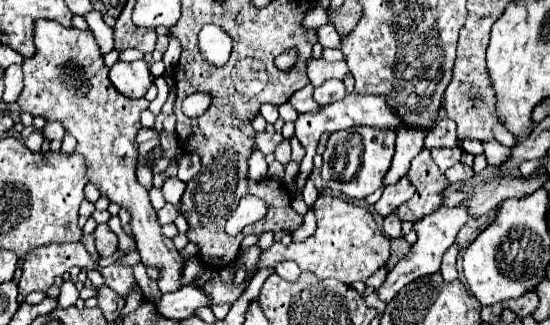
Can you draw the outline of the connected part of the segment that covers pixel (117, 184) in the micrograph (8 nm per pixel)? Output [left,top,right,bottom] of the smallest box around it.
[18,19,186,291]

